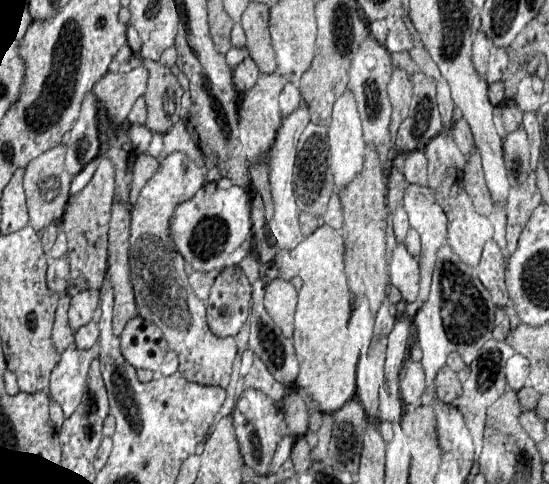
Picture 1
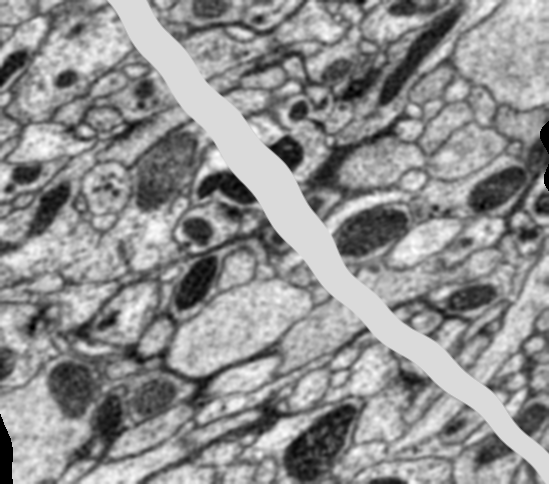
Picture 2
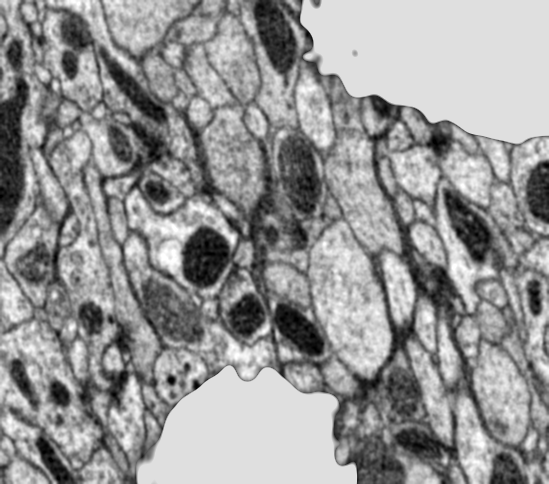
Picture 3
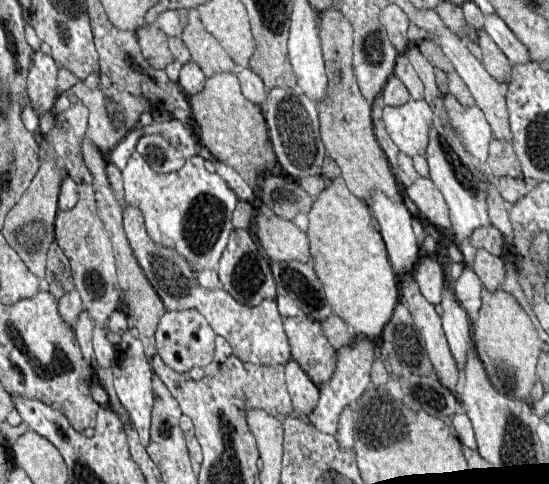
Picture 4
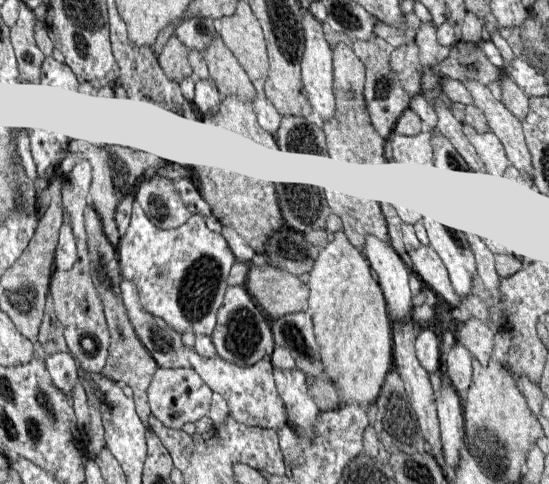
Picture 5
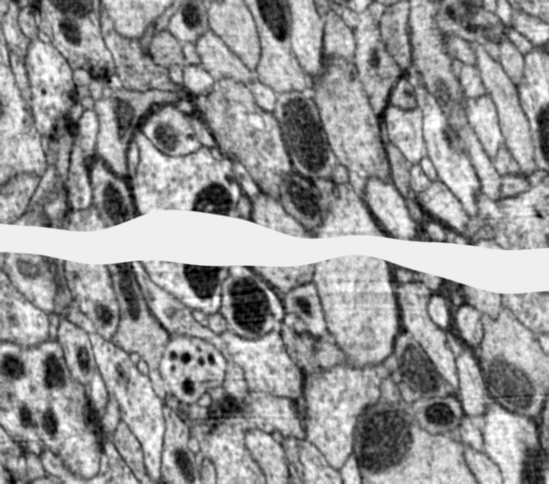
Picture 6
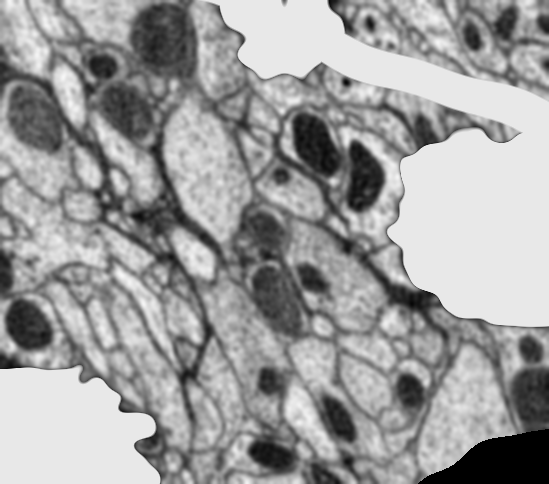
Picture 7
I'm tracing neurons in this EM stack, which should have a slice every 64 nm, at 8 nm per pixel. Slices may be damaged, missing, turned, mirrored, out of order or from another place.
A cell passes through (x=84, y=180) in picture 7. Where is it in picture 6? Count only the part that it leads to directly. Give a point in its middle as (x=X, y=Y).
(x=469, y=320)

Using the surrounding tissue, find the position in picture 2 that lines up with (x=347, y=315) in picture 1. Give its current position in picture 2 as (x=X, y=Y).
(x=247, y=355)

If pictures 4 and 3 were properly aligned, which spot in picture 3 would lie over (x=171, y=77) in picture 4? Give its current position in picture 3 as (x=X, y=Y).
(x=179, y=114)

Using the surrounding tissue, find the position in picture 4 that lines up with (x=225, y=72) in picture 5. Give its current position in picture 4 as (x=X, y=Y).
(x=211, y=57)

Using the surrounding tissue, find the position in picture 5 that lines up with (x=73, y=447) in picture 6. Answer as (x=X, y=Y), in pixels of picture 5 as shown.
(x=57, y=466)

